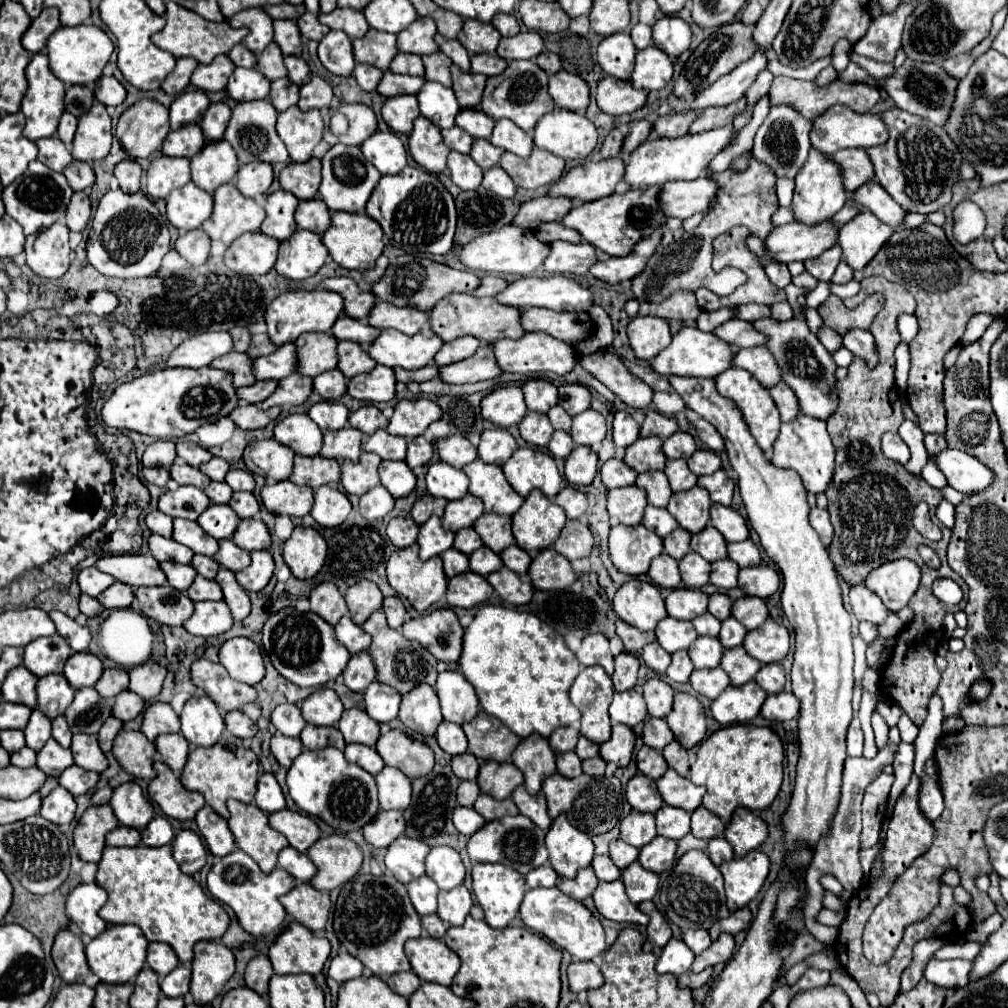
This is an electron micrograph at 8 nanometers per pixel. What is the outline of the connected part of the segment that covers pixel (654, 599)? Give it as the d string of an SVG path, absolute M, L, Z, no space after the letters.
M637 578L625 582L617 590L613 608L621 620L639 630L653 630L657 622L667 616L659 590L653 584Z

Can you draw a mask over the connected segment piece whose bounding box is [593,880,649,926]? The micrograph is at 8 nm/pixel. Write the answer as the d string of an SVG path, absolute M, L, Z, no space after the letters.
M615 880L611 884L599 884L595 894L595 908L597 912L613 922L627 922L627 924L647 924L649 916L643 914L625 894L625 886L621 880Z

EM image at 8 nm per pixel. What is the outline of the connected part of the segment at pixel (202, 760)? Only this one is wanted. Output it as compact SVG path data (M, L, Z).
M225 734L219 738L219 742L211 748L191 748L189 760L181 774L181 784L187 790L197 790L205 796L207 804L215 808L223 818L229 818L227 800L235 798L239 802L253 802L255 790L257 790L257 778L259 778L259 762L257 756L243 746L243 740L231 734Z

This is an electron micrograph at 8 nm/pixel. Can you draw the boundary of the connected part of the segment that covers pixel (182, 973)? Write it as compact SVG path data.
M177 966L171 974L167 974L161 982L161 990L169 998L179 998L189 992L191 984L191 970L185 966Z

